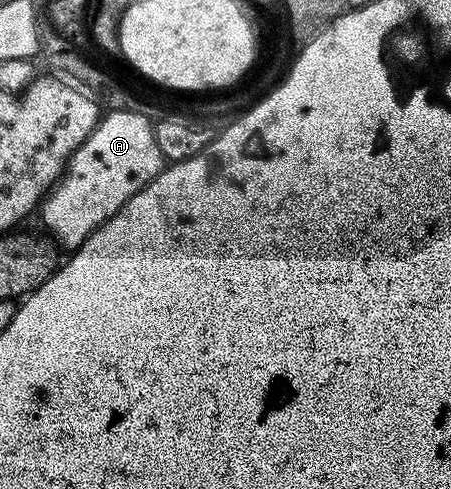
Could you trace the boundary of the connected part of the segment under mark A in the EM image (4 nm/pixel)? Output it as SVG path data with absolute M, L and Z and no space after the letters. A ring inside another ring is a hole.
M110 109L98 122L97 127L87 136L87 140L73 154L60 182L41 199L39 215L44 229L51 235L54 243L72 252L87 241L99 227L120 212L140 190L153 181L163 169L163 159L159 144L155 144L154 123L149 122L141 110Z

